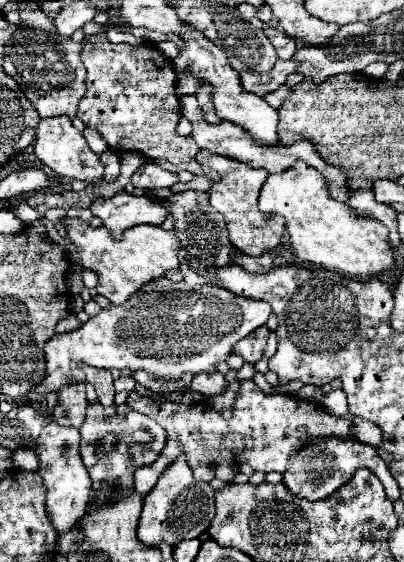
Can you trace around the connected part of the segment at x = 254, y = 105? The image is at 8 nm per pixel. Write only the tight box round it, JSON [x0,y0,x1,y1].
[174,24,278,144]

